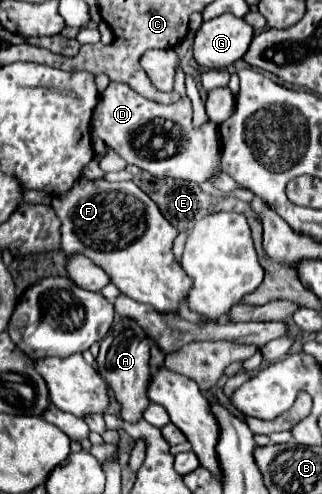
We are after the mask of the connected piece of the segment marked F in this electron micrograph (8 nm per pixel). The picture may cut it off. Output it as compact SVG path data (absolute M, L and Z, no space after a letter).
M81 178L65 196L53 196L51 204L61 220L63 254L81 252L89 256L107 272L121 294L151 304L161 314L177 314L179 302L187 298L193 286L171 252L179 232L137 184Z

